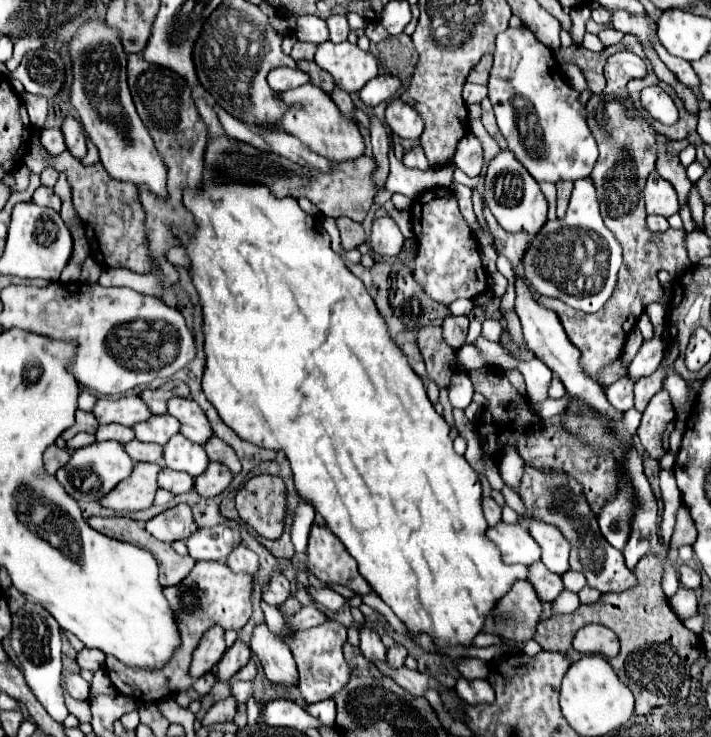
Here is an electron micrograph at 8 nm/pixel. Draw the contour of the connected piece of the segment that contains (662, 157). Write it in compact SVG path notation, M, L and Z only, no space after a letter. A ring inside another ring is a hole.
M657 134L657 164L655 170L659 172L659 176L663 176L665 180L669 180L677 194L679 194L679 202L683 204L689 198L689 190L691 190L691 180L685 174L685 166L679 162L679 158L675 154L671 154L667 150L667 142L669 138L663 134Z

